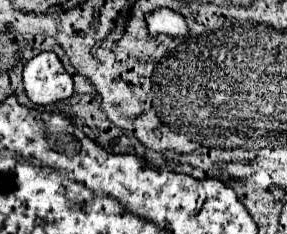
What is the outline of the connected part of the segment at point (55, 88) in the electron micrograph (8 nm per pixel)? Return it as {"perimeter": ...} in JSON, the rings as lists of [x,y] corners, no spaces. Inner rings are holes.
{"perimeter":[[[42,52],[24,68],[24,90],[34,104],[56,104],[72,96],[72,76],[54,52]]]}

